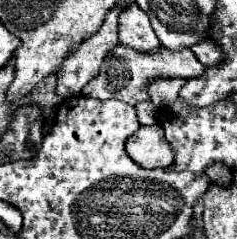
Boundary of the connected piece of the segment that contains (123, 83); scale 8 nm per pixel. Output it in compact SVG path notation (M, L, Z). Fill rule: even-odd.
M117 45L113 47L107 57L103 59L101 65L101 73L89 81L89 85L83 89L83 93L87 97L95 97L95 99L119 99L125 101L129 105L137 105L141 101L149 101L149 93L147 87L159 79L159 77L183 77L183 79L191 79L191 77L199 77L199 73L203 73L205 65L201 65L195 57L195 53L191 53L191 49L179 49L179 51L171 51L171 49L159 49L155 53L143 53L131 47L123 47Z

